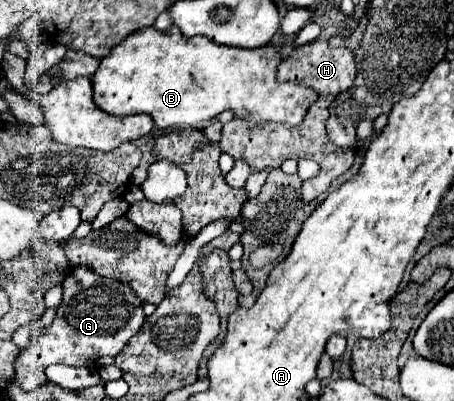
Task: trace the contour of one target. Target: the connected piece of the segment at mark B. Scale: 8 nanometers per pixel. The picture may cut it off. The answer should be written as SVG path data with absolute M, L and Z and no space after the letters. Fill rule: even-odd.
M149 26L129 34L125 40L113 46L105 58L101 58L99 68L91 78L93 100L103 112L113 116L149 114L157 128L163 130L171 126L195 126L197 122L219 116L223 110L233 110L237 116L249 120L249 126L265 120L299 126L307 108L315 100L315 92L297 84L277 84L279 62L281 56L273 46L263 46L261 50L241 50L217 46L203 36L185 38L177 26L171 26L165 32Z

